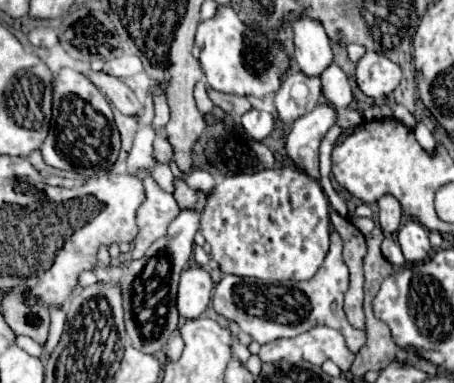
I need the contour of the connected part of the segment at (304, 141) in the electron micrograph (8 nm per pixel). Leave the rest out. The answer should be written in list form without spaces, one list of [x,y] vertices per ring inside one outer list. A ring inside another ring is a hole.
[[[320,103],[314,111],[300,117],[286,137],[286,155],[296,163],[298,169],[316,181],[320,181],[318,147],[334,121],[334,109],[326,103]]]

